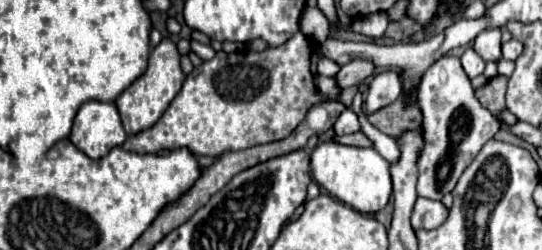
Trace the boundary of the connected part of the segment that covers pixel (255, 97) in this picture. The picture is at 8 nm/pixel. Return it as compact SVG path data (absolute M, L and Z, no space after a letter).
M304 33L294 35L282 47L264 49L262 53L236 51L228 55L224 51L218 51L214 59L204 61L186 77L184 87L174 97L164 115L150 129L128 137L122 147L134 153L158 153L166 149L188 147L194 155L222 155L228 151L240 151L254 145L282 141L298 127L312 105L324 101L324 95L314 93L310 57L312 41Z

